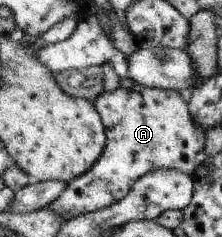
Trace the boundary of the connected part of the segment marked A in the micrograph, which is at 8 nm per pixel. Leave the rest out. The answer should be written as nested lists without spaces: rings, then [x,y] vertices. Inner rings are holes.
[[[134,83],[133,88],[120,86],[115,91],[104,91],[95,101],[107,128],[108,144],[103,157],[89,173],[70,182],[69,189],[50,207],[61,215],[73,218],[87,215],[124,200],[131,193],[135,182],[153,169],[176,169],[194,176],[194,172],[206,160],[203,152],[205,133],[195,125],[190,106],[172,89],[153,89]]]

